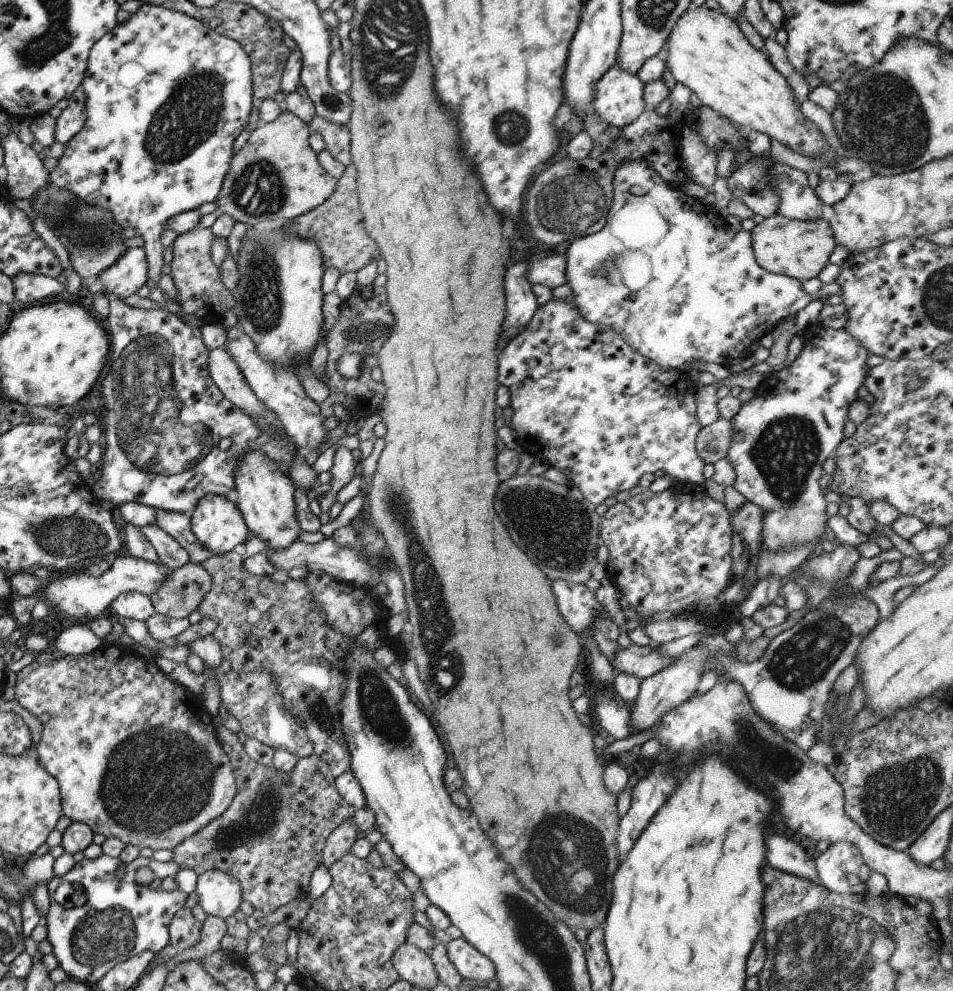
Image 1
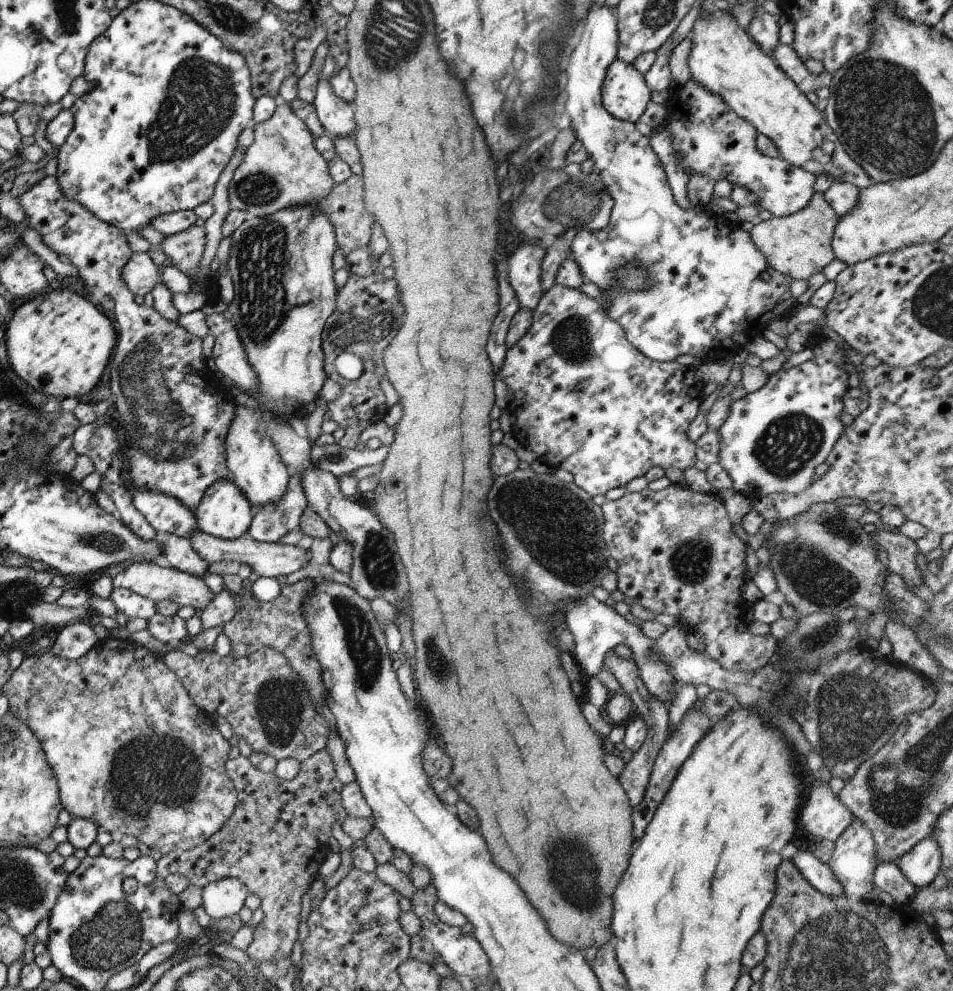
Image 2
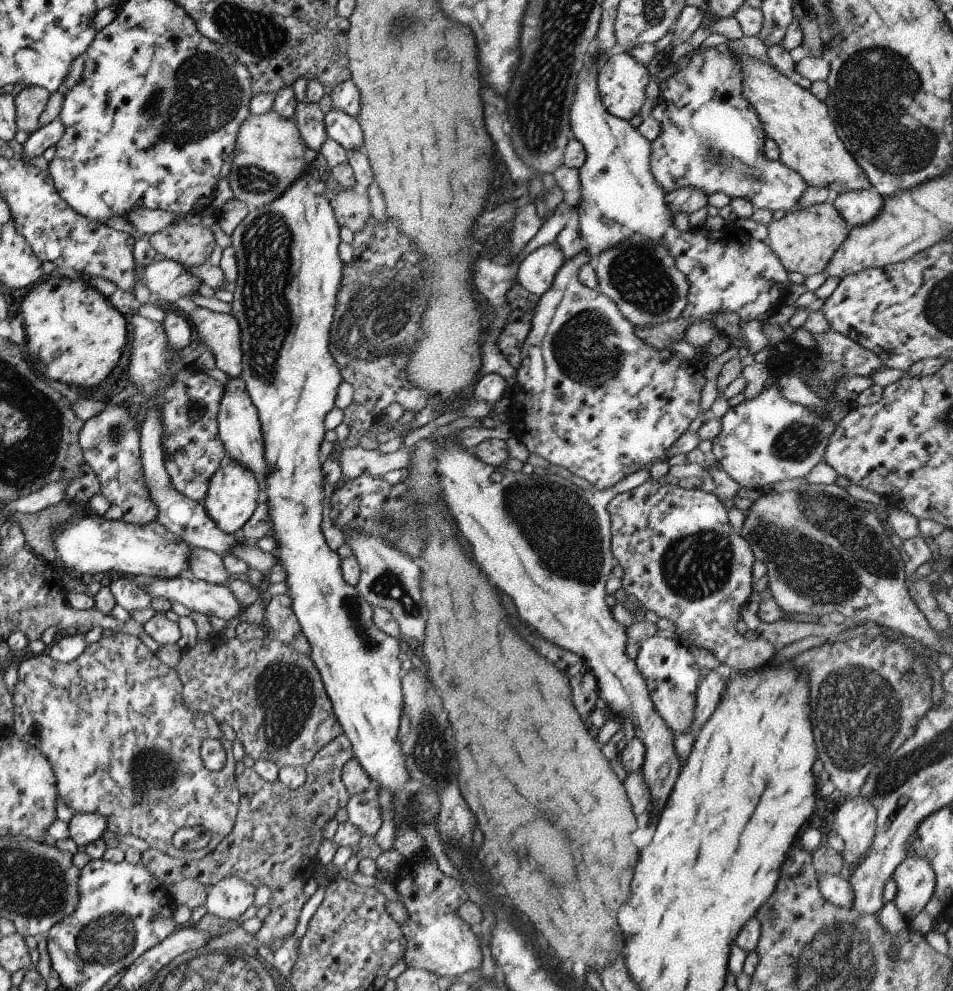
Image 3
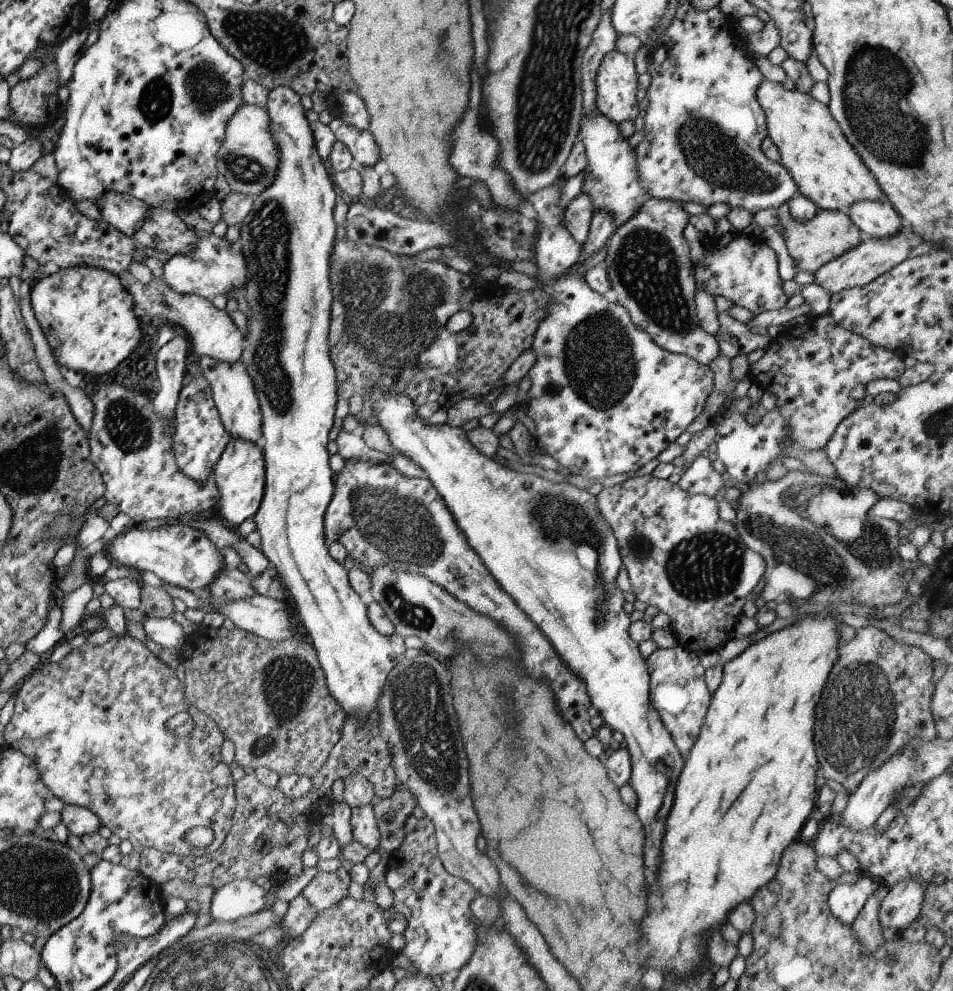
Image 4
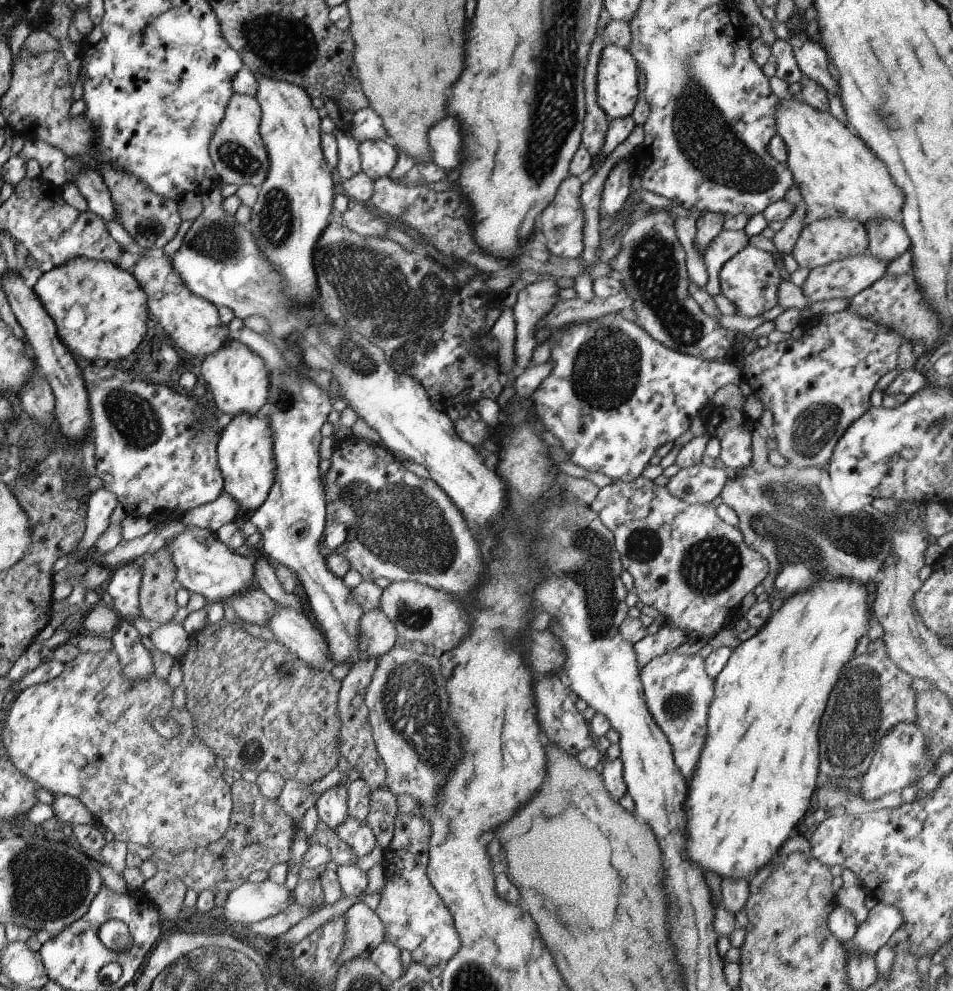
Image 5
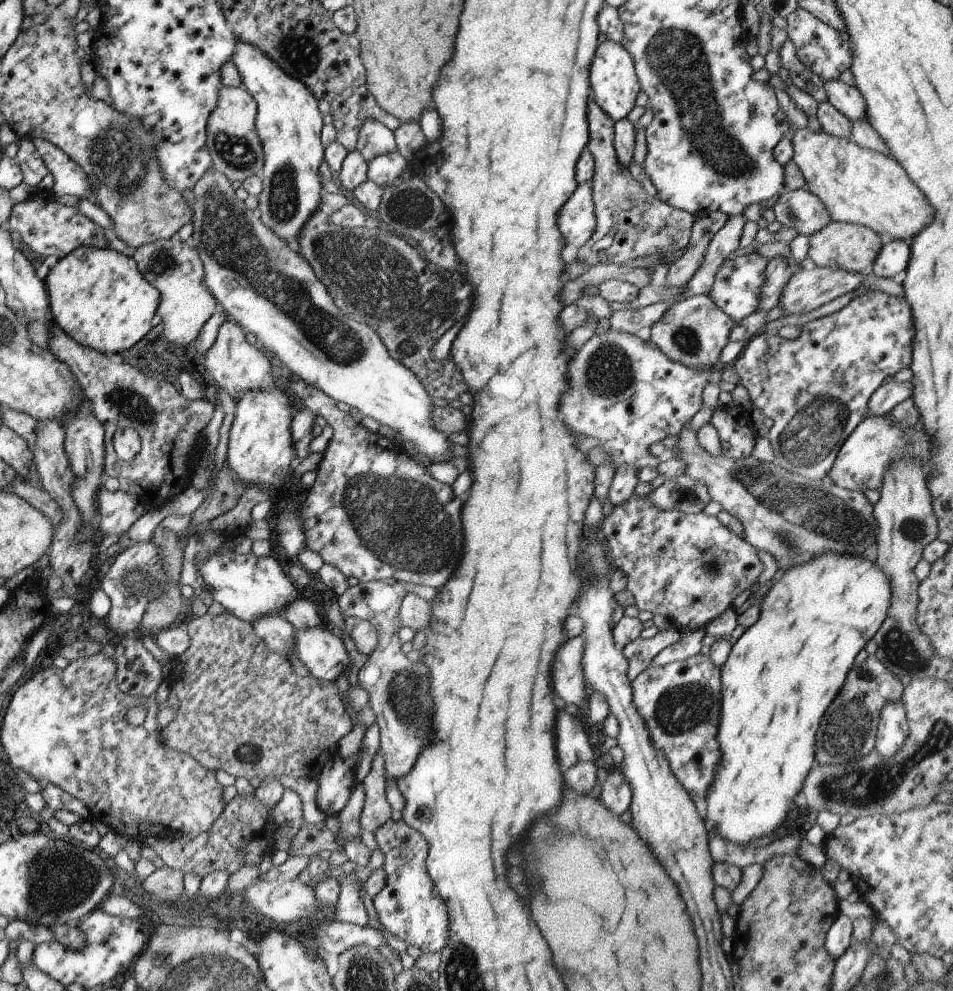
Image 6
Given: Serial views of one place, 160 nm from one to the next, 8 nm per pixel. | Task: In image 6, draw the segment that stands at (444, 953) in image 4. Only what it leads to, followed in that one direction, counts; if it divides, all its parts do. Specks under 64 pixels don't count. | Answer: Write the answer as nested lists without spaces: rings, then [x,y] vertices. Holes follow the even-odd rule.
[[[388,819],[374,832],[378,850],[383,854],[382,869],[385,886],[371,898],[379,924],[408,946],[417,947],[422,953],[441,952],[447,942],[448,915],[433,882],[426,872],[427,846],[423,836],[410,828],[402,819]]]

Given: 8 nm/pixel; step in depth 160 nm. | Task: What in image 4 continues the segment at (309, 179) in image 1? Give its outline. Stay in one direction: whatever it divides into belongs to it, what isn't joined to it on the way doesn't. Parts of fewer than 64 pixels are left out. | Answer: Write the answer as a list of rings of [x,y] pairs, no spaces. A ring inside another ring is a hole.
[[[241,102],[225,125],[224,137],[217,149],[216,169],[231,191],[257,196],[275,176],[278,152],[268,129],[269,117],[264,107]]]

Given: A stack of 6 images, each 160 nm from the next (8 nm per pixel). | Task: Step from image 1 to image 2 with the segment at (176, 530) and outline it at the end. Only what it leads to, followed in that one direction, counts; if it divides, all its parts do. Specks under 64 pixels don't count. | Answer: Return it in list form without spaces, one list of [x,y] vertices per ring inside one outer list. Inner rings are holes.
[[[197,532],[190,539],[190,545],[194,551],[200,554],[208,564],[212,562],[243,562],[249,566],[251,572],[257,577],[275,578],[279,574],[286,576],[290,572],[295,572],[303,567],[310,558],[309,550],[305,550],[295,545],[277,544],[276,542],[264,543],[257,542],[245,535],[234,539],[215,538],[214,536]]]

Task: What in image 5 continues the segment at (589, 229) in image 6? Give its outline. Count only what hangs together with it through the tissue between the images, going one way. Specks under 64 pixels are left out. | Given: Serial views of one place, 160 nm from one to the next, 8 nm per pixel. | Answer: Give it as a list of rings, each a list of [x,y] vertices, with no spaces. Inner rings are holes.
[[[568,175],[563,178],[555,190],[553,201],[537,219],[537,228],[539,237],[544,241],[545,248],[555,254],[555,256],[567,257],[569,260],[579,258],[584,250],[583,246],[583,212],[579,204],[579,188],[583,180],[580,177]]]

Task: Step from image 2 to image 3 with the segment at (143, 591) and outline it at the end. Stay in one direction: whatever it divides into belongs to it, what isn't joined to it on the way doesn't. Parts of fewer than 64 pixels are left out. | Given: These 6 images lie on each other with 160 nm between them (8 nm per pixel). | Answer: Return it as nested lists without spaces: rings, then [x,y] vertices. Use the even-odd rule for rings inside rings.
[[[183,574],[172,579],[155,579],[148,581],[150,597],[159,596],[169,602],[179,602],[188,608],[204,614],[208,618],[215,616],[221,620],[231,620],[239,616],[245,608],[233,596],[225,585],[212,585],[201,579]]]

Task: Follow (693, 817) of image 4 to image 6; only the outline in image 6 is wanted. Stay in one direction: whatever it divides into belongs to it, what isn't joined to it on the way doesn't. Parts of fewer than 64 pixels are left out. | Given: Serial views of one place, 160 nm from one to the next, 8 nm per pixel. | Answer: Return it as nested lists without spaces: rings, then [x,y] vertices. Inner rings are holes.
[[[823,552],[823,554],[815,556],[813,560],[801,564],[801,566],[791,566],[785,572],[775,574],[774,579],[771,588],[762,596],[763,598],[761,597],[759,618],[730,647],[729,655],[720,667],[719,694],[721,702],[719,702],[719,724],[717,724],[717,734],[715,734],[715,742],[717,742],[717,748],[719,748],[719,764],[717,764],[713,780],[707,788],[709,794],[705,796],[705,802],[701,809],[704,822],[707,820],[707,831],[713,830],[723,840],[743,848],[746,848],[747,844],[755,839],[773,835],[787,820],[789,810],[795,808],[800,802],[801,788],[803,788],[805,776],[811,770],[813,762],[813,742],[815,742],[817,722],[823,716],[825,708],[831,704],[831,700],[837,696],[839,688],[843,686],[843,680],[845,680],[849,668],[852,668],[857,653],[864,649],[869,640],[874,639],[879,626],[887,616],[887,608],[889,608],[889,600],[891,599],[889,580],[879,570],[877,563],[866,560],[866,558],[853,556],[853,554],[835,554],[835,552],[827,554],[827,552]]]

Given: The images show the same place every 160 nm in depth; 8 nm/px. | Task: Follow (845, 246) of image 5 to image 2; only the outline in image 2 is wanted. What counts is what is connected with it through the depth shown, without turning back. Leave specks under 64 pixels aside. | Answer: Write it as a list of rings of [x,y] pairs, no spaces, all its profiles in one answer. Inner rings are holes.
[[[814,192],[809,202],[797,212],[784,217],[771,216],[753,225],[749,234],[753,244],[766,258],[767,267],[787,275],[791,280],[803,280],[812,274],[821,273],[824,266],[834,259],[830,242],[838,218],[823,194]]]

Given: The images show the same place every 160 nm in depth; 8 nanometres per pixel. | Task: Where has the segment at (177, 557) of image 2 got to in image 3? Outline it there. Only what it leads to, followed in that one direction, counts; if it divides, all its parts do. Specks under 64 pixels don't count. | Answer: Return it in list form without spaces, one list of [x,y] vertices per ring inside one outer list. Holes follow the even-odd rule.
[[[191,547],[187,574],[212,585],[225,585],[233,576],[225,571],[221,559],[210,550]]]

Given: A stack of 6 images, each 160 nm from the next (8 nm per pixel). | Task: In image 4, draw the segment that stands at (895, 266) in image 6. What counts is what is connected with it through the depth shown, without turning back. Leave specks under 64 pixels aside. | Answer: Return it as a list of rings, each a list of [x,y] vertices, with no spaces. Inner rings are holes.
[[[859,201],[846,212],[860,230],[861,240],[888,239],[903,230],[904,223],[897,211],[885,201]]]

